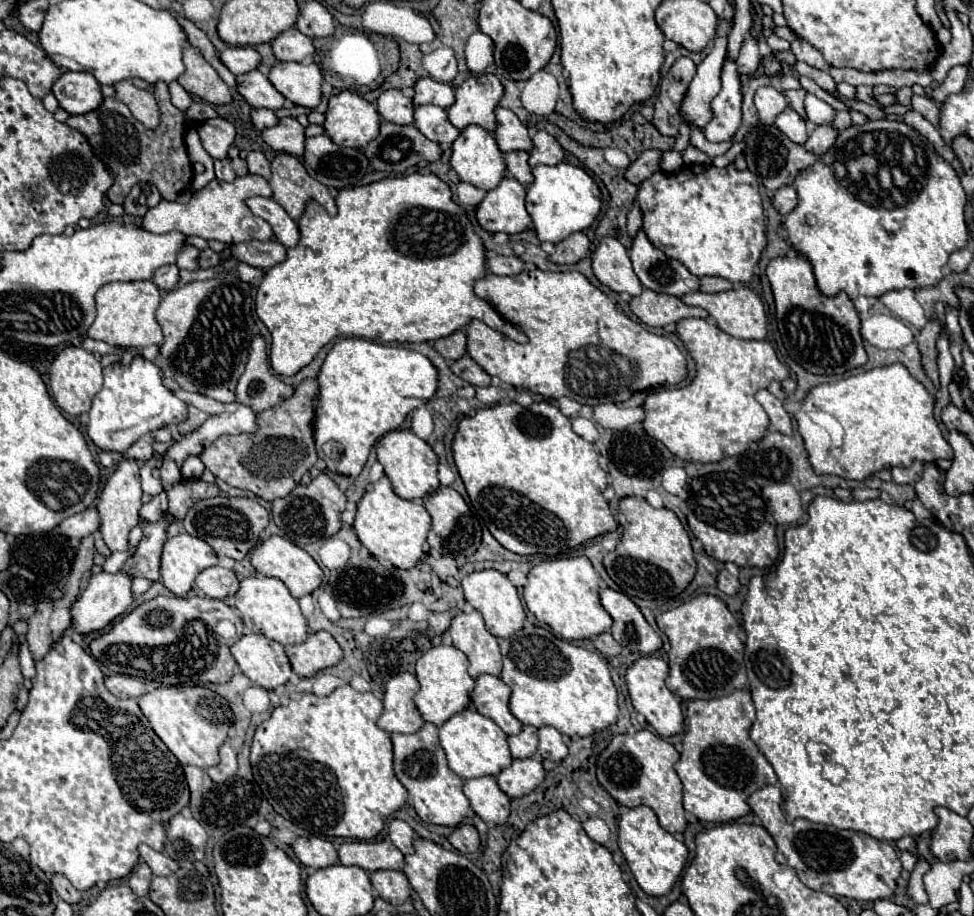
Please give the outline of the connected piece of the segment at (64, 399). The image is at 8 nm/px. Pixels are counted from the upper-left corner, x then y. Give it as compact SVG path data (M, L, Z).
M69 346L51 364L49 384L51 384L51 392L53 392L53 398L59 404L59 408L71 416L81 416L81 414L89 412L95 394L103 386L101 364L99 364L99 360L95 360L95 356L91 352L85 352L83 348L77 348L77 346Z

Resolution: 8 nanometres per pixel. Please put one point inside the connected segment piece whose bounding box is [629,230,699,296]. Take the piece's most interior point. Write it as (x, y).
(655, 271)

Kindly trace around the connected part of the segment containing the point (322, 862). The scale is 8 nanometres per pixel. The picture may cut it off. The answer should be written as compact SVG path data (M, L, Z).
M299 836L291 844L297 860L309 868L327 868L335 864L337 850L333 848L333 843L325 836Z

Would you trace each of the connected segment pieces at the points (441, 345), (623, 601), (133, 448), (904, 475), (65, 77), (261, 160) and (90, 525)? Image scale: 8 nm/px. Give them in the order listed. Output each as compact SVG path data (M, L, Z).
M457 330L445 338L439 338L433 342L433 348L447 360L447 362L453 362L461 356L465 356L465 346L467 346L467 340L465 340L465 332Z
M603 588L601 604L613 618L611 636L621 646L643 656L653 654L661 648L661 636L649 626L649 622L643 618L641 610L629 600L629 596L611 588Z
M139 438L125 452L125 458L133 458L133 460L139 460L139 462L147 462L151 456L153 456L153 448L151 448L147 438Z
M891 468L891 474L897 484L915 484L917 482L917 474L911 468Z
M63 72L53 84L53 94L59 108L67 110L69 114L91 112L103 100L101 86L89 72Z
M249 152L249 156L247 156L247 166L249 166L249 174L263 176L265 180L269 180L269 178L271 178L269 160L265 158L265 154L263 154L263 152Z
M87 508L85 512L65 518L57 528L65 538L85 538L99 528L99 514L95 508Z

